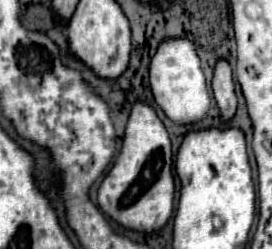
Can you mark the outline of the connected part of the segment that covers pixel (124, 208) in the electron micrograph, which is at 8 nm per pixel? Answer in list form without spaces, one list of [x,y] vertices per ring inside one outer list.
[[[146,102],[132,106],[120,156],[98,188],[98,204],[108,218],[138,232],[160,230],[172,216],[174,178],[170,138],[156,110]]]

